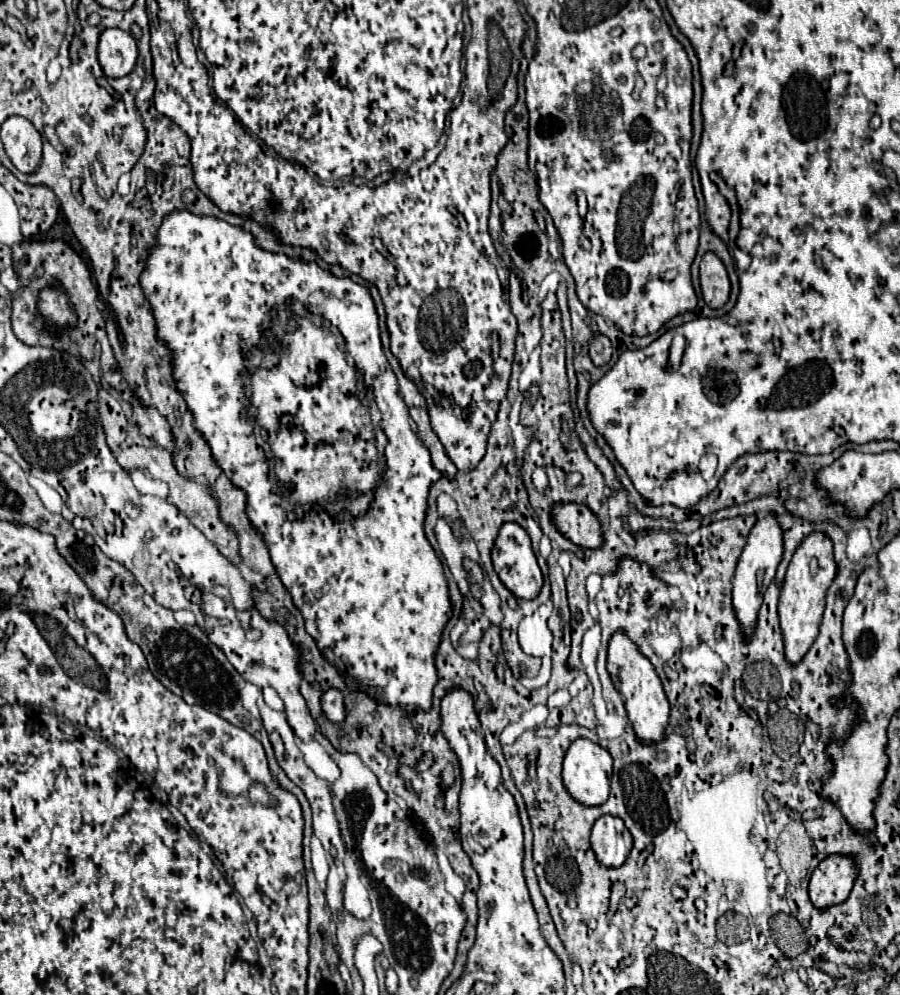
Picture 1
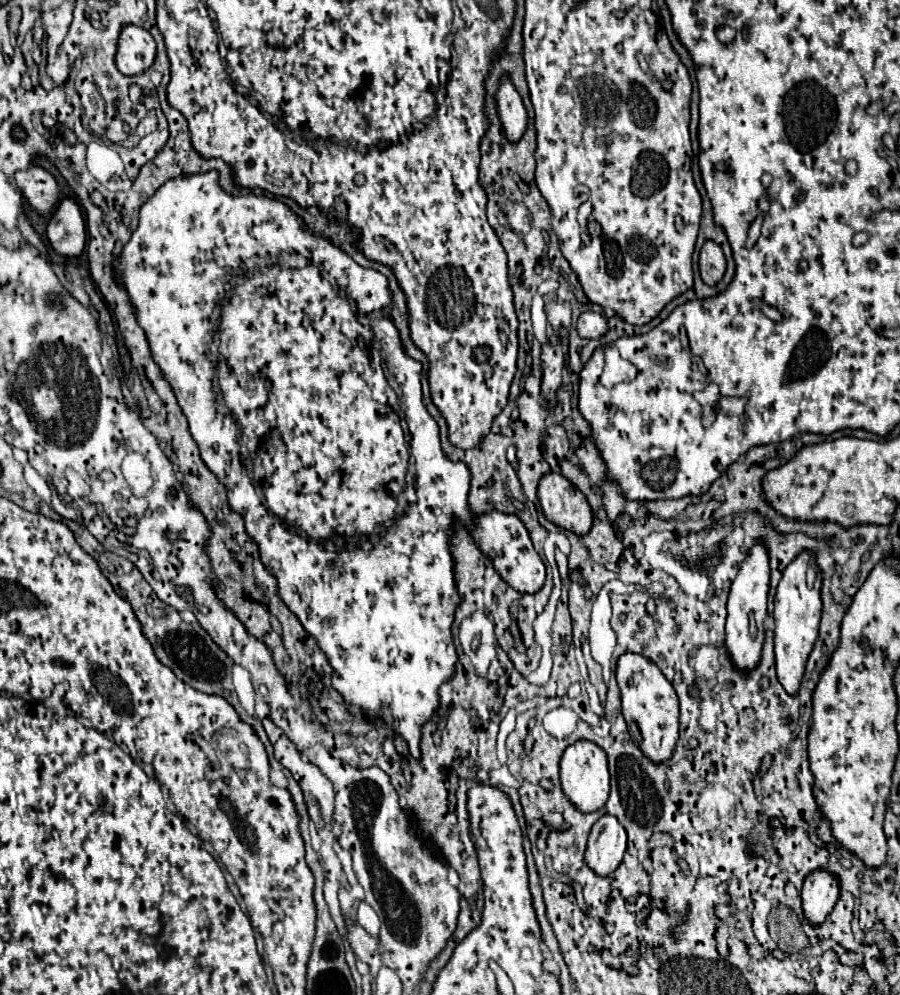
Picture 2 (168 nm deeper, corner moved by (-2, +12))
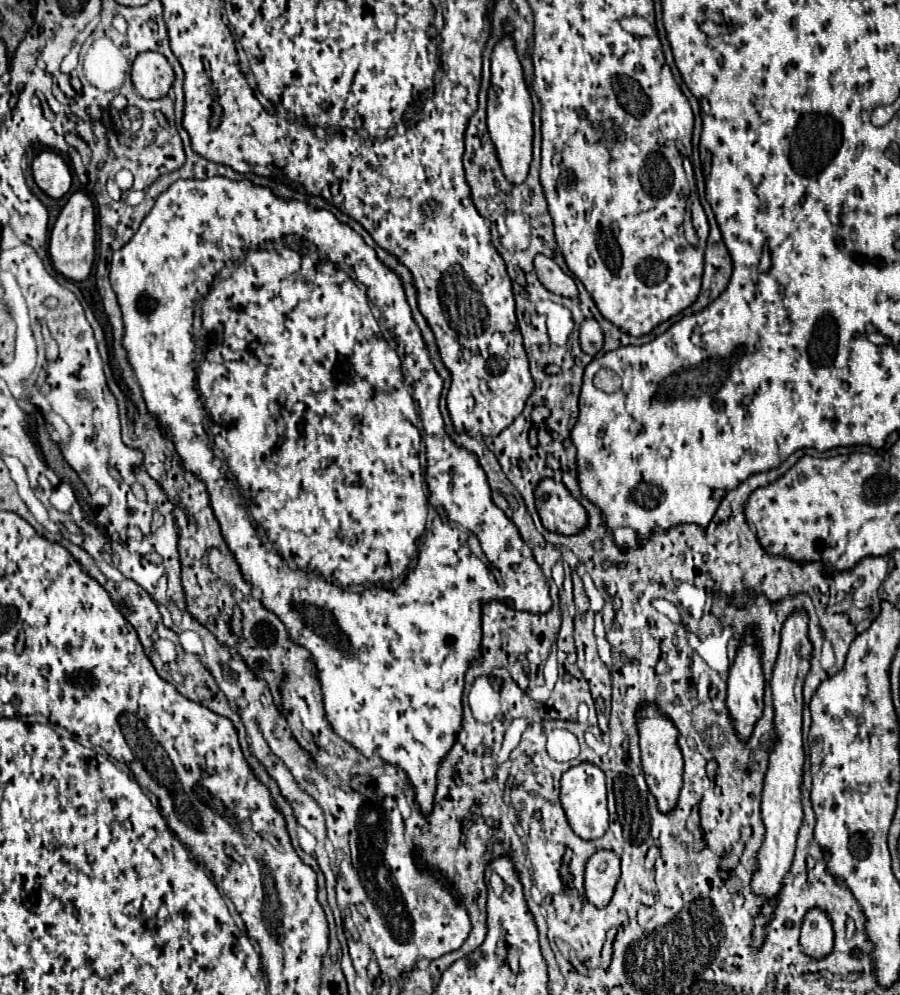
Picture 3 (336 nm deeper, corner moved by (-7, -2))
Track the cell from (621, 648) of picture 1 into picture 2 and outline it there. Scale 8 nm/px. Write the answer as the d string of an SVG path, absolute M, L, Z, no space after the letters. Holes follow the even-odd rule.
M631 652L619 658L617 684L621 688L623 716L629 726L631 740L653 764L667 762L673 756L679 738L679 700L673 686L651 660Z

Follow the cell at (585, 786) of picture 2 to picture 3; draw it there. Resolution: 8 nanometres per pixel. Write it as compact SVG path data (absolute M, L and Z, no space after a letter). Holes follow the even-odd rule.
M580 762L578 766L572 766L562 774L560 780L560 800L562 808L566 812L566 818L572 826L572 830L584 838L594 840L600 838L608 830L608 806L606 806L606 776L604 772L592 764L592 762Z

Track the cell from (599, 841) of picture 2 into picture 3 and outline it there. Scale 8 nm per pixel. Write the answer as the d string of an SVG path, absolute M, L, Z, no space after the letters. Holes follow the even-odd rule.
M598 850L586 862L586 898L594 906L602 908L610 902L616 882L620 880L620 858L612 850Z

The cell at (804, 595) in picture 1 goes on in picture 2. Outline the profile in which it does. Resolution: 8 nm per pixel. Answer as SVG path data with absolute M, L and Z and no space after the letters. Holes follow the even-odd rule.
M801 552L783 572L783 578L777 586L775 594L775 670L777 680L785 688L787 694L797 696L799 684L805 672L805 662L813 650L813 644L817 640L819 620L821 620L821 578L815 580L813 588L807 588L805 584L805 570L811 562L811 552Z

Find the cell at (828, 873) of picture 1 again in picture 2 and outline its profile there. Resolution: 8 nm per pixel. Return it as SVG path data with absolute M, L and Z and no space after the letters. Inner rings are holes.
M815 870L805 878L801 900L803 900L803 916L811 926L823 924L823 920L833 910L839 898L839 880L825 872Z

